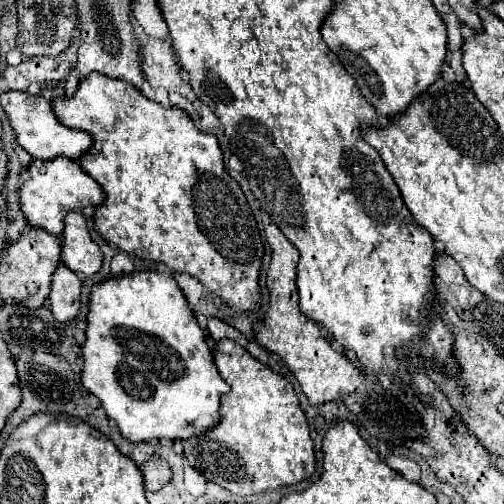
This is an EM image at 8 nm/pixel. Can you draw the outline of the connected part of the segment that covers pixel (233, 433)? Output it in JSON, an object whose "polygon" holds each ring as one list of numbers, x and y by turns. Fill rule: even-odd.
{"polygon":[[232,339,216,343,214,365,232,391,220,399,218,425,182,441,184,457,190,465,208,481,236,495,280,489,312,475,316,469,314,445,292,383,254,359]]}

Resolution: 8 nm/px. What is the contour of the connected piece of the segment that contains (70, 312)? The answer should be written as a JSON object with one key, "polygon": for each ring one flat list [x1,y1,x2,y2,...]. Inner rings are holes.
{"polygon":[[60,263,52,275,52,291,50,291,50,311,54,313,56,321,64,323,78,315,80,287,82,279]]}

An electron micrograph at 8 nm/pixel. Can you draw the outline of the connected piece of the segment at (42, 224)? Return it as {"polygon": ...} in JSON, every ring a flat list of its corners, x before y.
{"polygon":[[56,157,52,161,32,159,26,167,30,173,30,179,24,181,18,189,20,195,20,207,26,217,26,221,34,227,46,229,52,235,60,235,64,227,64,215,68,211,80,211,88,205,98,205,104,199,104,193,100,185,80,169,80,165,66,157]]}

